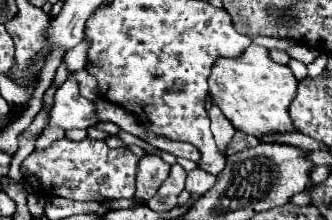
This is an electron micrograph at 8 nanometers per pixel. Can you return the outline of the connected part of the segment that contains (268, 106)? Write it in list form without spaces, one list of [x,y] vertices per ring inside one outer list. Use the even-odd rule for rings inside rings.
[[[250,44],[246,52],[238,58],[218,58],[212,66],[208,78],[208,96],[232,126],[244,134],[262,136],[266,132],[292,132],[292,120],[288,106],[294,100],[298,80],[294,78],[288,66],[276,64],[268,50],[256,44]]]

